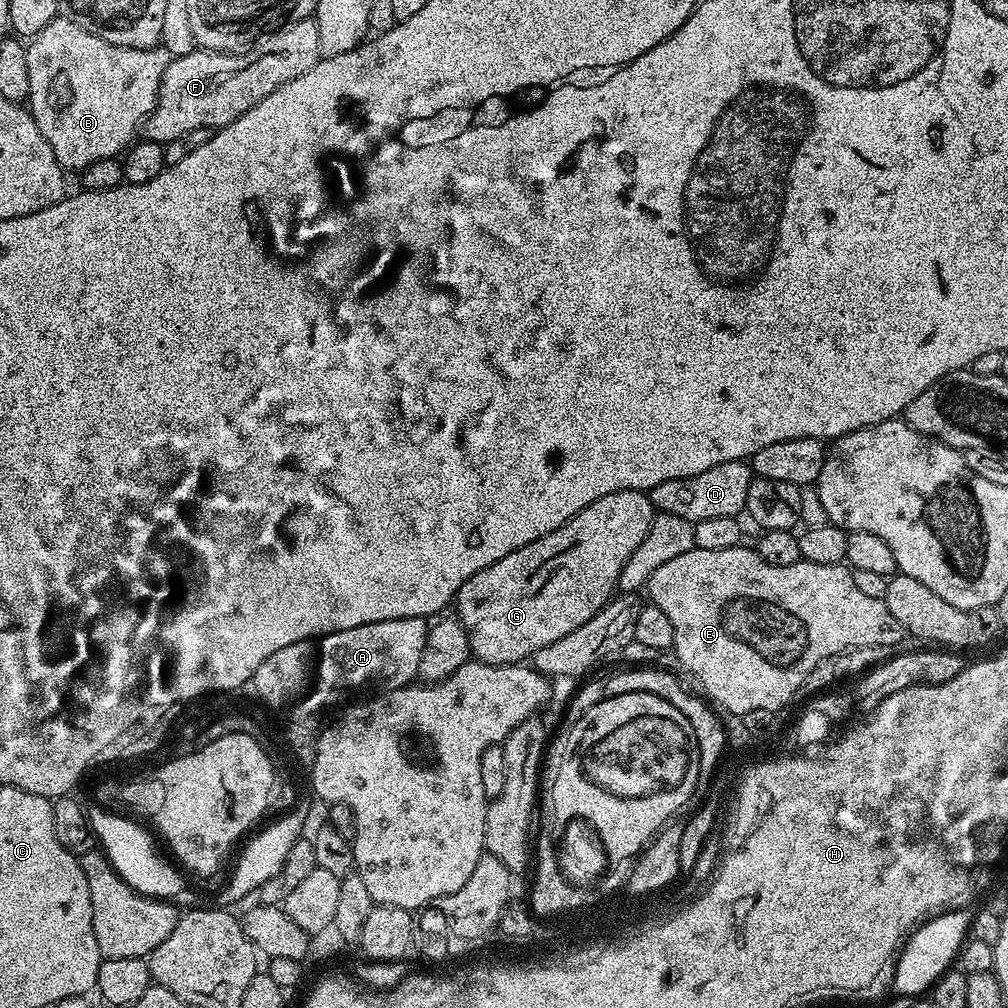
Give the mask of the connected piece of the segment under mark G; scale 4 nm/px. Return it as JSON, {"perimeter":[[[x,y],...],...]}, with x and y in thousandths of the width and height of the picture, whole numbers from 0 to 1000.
{"perimeter":[[[613,486],[609,490],[601,490],[597,494],[585,498],[585,502],[581,502],[573,510],[569,510],[569,514],[565,514],[565,518],[562,518],[554,526],[542,530],[542,534],[534,534],[530,538],[518,542],[518,546],[510,546],[510,550],[502,550],[502,554],[494,554],[494,558],[490,558],[490,562],[482,562],[482,565],[474,565],[474,569],[470,569],[470,573],[462,573],[462,577],[458,577],[458,581],[452,586],[450,604],[452,603],[451,610],[454,612],[456,620],[460,622],[466,633],[469,652],[478,659],[515,659],[523,656],[528,648],[533,647],[538,641],[546,641],[546,637],[554,637],[554,633],[562,633],[562,629],[565,629],[565,625],[573,625],[573,621],[577,621],[577,617],[584,615],[590,607],[596,607],[599,600],[607,594],[612,586],[617,562],[621,562],[621,554],[625,554],[625,550],[629,550],[633,538],[637,538],[637,534],[641,534],[641,526],[645,526],[648,511],[649,505],[642,488]]]}

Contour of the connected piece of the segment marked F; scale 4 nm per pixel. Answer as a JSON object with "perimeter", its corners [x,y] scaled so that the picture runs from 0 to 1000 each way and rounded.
{"perimeter":[[[307,18],[282,22],[263,32],[249,48],[245,49],[244,55],[233,52],[219,54],[195,50],[184,56],[168,59],[165,69],[161,73],[159,92],[153,109],[141,124],[142,138],[165,144],[173,138],[183,138],[187,131],[196,129],[197,126],[220,128],[240,113],[244,113],[244,109],[256,105],[256,101],[260,101],[264,93],[272,93],[272,89],[296,77],[296,73],[304,73],[304,69],[308,69],[308,65],[312,65],[318,58],[315,46],[315,26],[313,19]]]}

